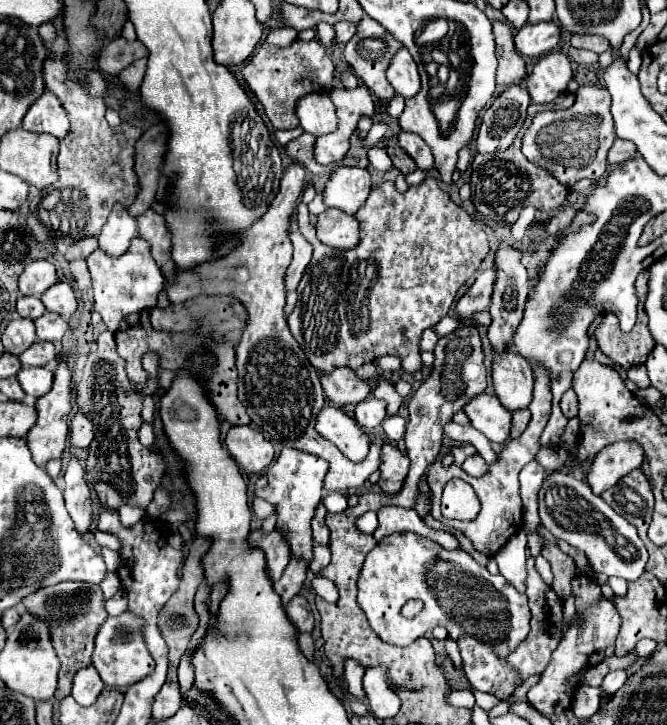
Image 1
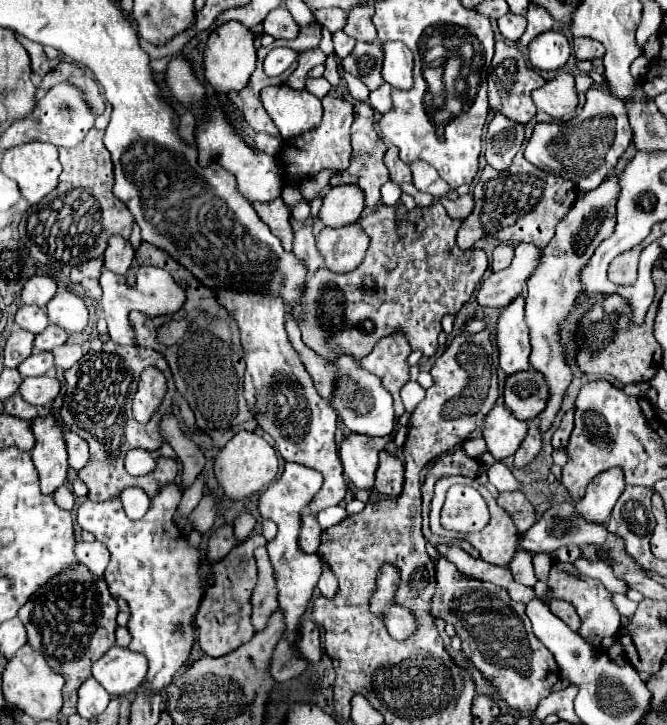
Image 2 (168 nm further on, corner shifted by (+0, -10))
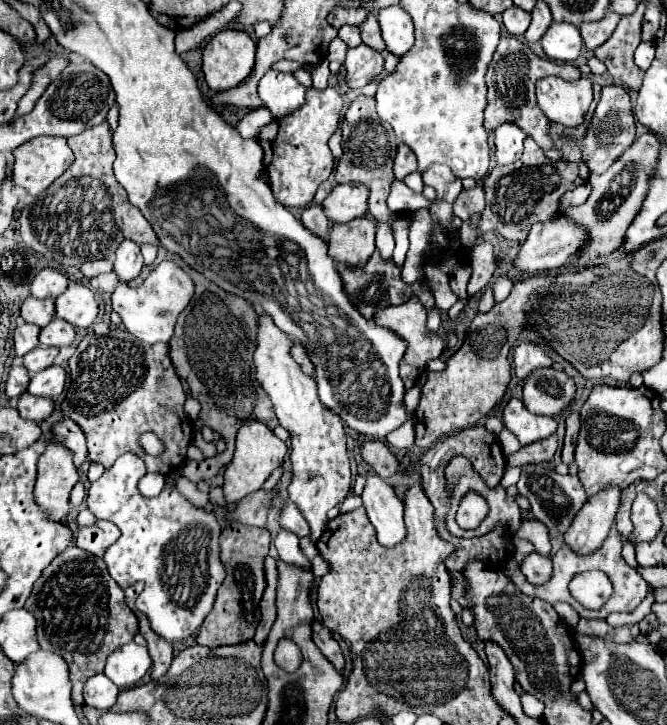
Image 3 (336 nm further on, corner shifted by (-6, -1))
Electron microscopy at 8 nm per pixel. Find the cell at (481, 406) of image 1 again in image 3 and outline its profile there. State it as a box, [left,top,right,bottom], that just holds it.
[503,398,557,446]

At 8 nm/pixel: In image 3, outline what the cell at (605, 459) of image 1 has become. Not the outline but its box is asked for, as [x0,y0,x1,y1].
[565,486,621,554]

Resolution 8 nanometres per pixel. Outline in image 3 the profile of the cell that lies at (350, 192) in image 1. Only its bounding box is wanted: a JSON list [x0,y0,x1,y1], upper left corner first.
[323,184,369,222]

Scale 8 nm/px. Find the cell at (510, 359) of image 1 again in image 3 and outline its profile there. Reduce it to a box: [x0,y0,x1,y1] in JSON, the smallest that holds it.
[523,368,575,416]

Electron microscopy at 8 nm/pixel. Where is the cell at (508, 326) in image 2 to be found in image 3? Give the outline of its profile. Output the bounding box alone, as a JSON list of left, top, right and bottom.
[513,340,551,380]

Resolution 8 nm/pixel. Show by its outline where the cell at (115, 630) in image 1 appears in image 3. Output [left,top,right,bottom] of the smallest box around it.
[103,642,151,690]

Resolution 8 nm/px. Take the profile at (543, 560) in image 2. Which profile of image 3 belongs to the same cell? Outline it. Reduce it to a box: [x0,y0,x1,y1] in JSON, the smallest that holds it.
[517,520,551,558]

